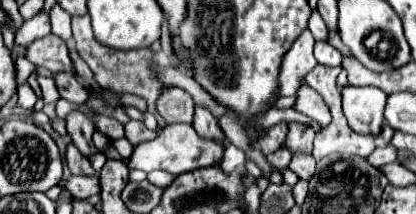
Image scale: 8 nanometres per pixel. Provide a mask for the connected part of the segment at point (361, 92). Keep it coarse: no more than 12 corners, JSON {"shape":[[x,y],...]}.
{"shape":[[345,86],[343,112],[357,134],[381,134],[387,94]]}

